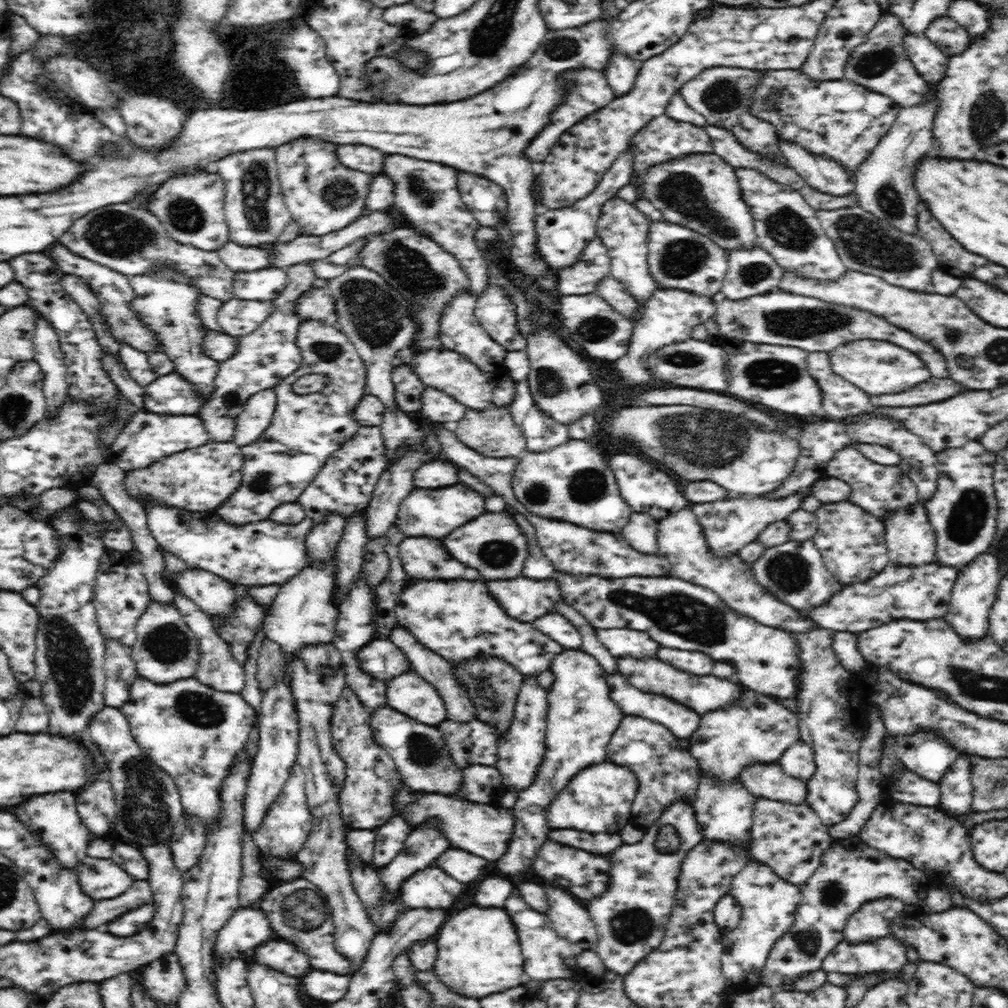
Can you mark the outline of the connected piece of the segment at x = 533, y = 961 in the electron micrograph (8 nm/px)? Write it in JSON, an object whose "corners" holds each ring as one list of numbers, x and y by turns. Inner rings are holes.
{"corners":[[518,890,512,892,512,896,506,900,504,906,512,918,512,922,518,928,518,936,520,936,520,946,522,946,522,954,524,954,524,970,526,974,535,981,570,979,580,977,578,974,578,966,576,964,576,956,583,950,580,946,572,944,566,938,560,938,552,926,550,920,546,918,546,914,540,914,536,910,532,910,520,896]]}

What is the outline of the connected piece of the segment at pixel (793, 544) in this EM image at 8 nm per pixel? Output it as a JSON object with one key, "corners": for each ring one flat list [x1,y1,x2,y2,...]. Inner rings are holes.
{"corners":[[789,540,784,544,765,548,764,554,751,567,756,580,772,596,800,611,822,606,842,590,842,584,822,562,821,552,813,540]]}

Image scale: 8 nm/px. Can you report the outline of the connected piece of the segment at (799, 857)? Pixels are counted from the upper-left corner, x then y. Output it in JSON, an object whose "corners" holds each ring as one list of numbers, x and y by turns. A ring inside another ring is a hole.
{"corners":[[757,799,753,809,751,858,768,865,780,878,802,886,820,866,822,854,831,848,834,840,826,826,807,804,796,806,792,803,770,799]]}

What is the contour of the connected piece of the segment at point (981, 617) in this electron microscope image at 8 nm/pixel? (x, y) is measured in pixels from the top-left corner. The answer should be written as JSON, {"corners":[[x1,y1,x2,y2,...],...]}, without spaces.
{"corners":[[987,551,960,568,948,602,948,612,944,616,945,621,960,638,969,638,970,642,976,642,978,638,987,635,989,612,997,597,998,582,1003,577,998,562,999,558,988,554]]}

